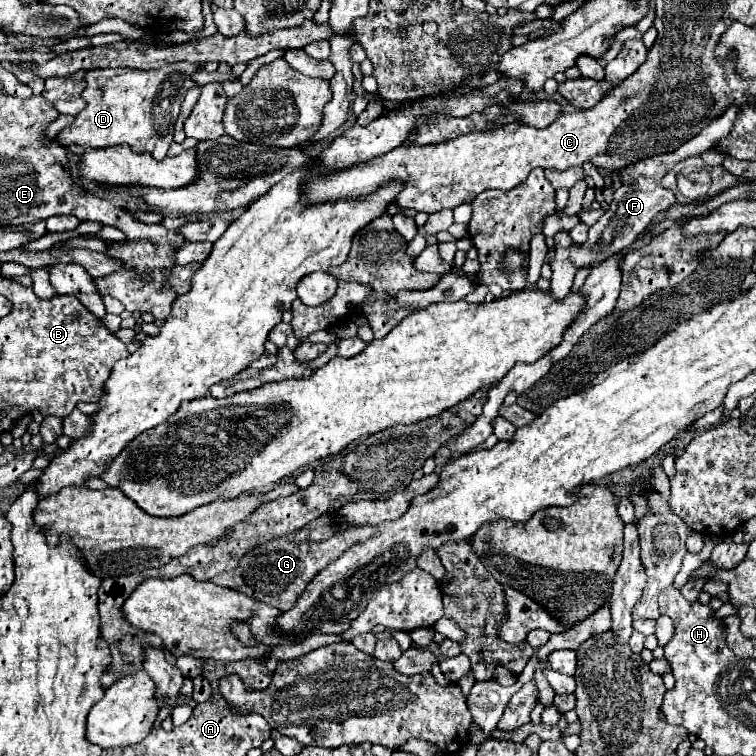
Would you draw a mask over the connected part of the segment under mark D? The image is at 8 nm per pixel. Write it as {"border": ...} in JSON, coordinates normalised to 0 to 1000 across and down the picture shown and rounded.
{"border":[[[230,81],[214,91],[183,94],[183,91],[119,91],[114,94],[114,118],[108,131],[114,142],[101,152],[93,171],[77,176],[77,187],[90,192],[98,205],[114,197],[148,194],[167,189],[175,200],[196,200],[204,210],[217,210],[225,189],[238,139],[249,118],[259,115],[254,99],[265,91],[265,83]]]}

